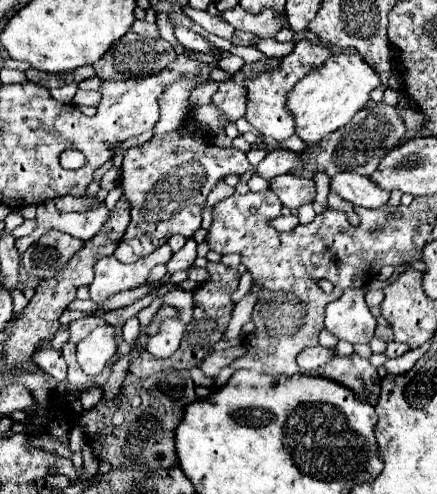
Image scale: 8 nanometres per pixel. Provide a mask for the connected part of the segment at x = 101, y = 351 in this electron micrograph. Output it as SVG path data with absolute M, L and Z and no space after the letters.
M100 326L96 328L84 342L76 348L76 358L80 368L88 376L96 376L102 372L102 368L110 362L114 356L114 338L112 338L112 326Z

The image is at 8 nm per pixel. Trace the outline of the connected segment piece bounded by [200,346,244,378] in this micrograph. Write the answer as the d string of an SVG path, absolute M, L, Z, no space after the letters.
M234 346L234 348L228 348L228 350L222 350L222 352L210 352L204 362L200 364L202 372L206 378L216 378L218 372L224 368L224 366L230 366L236 358L240 358L244 354L244 346Z

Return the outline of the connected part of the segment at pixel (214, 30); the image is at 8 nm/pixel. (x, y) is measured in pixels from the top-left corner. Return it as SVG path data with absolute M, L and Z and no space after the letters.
M188 4L184 6L184 14L186 14L188 18L192 18L196 24L200 24L206 32L214 34L214 36L220 36L220 38L230 40L232 34L234 34L234 28L228 26L228 24L224 24L224 20L218 18L218 16L212 16L212 14L208 14L208 12L194 10L194 8L188 6Z

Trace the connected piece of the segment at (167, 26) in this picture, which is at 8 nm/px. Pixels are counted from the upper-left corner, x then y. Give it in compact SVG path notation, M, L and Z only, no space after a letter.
M163 13L157 15L156 24L158 25L160 37L174 47L179 44L173 33L173 25L167 15Z

